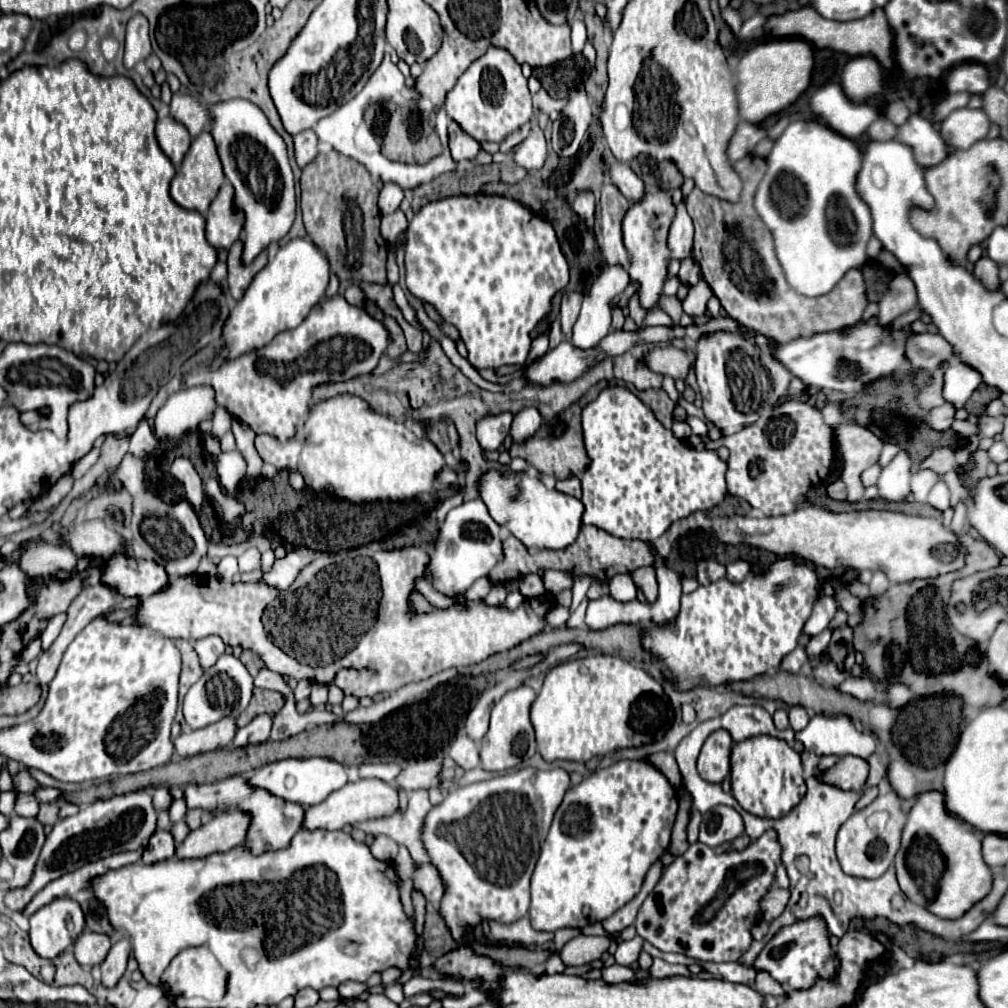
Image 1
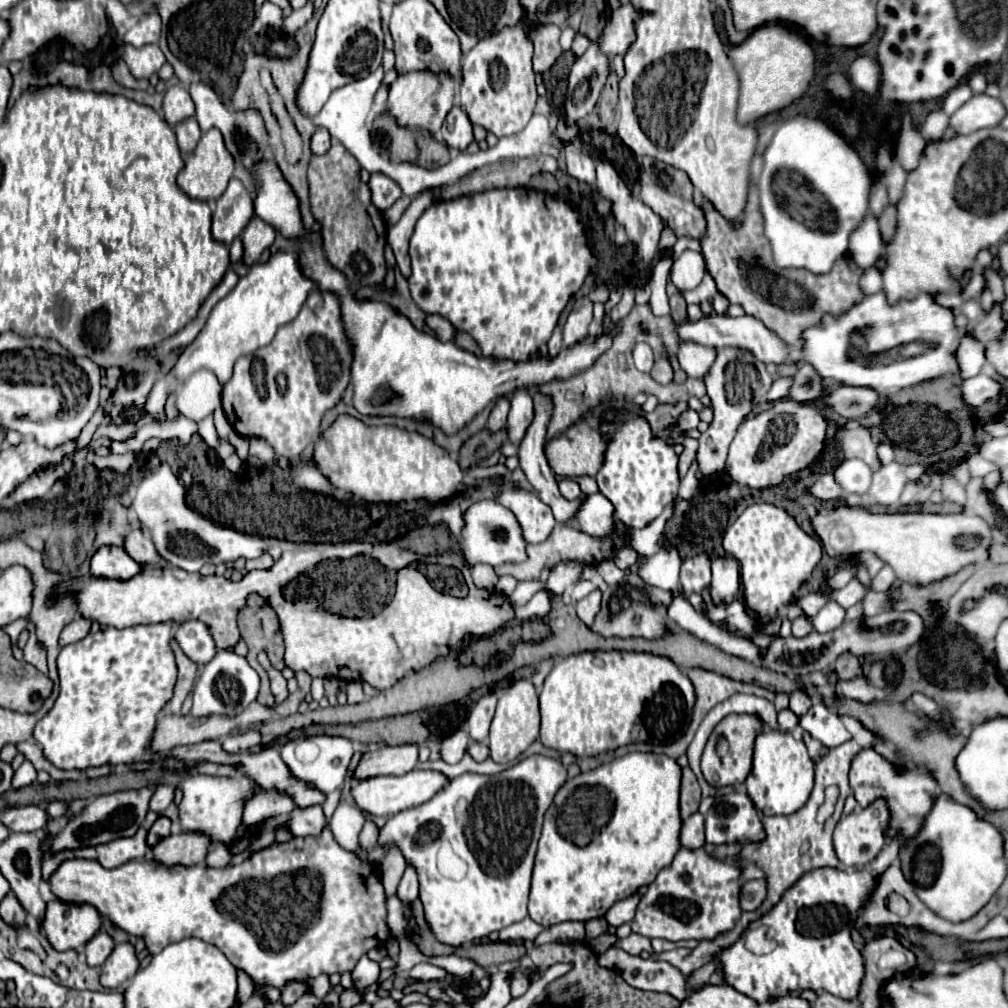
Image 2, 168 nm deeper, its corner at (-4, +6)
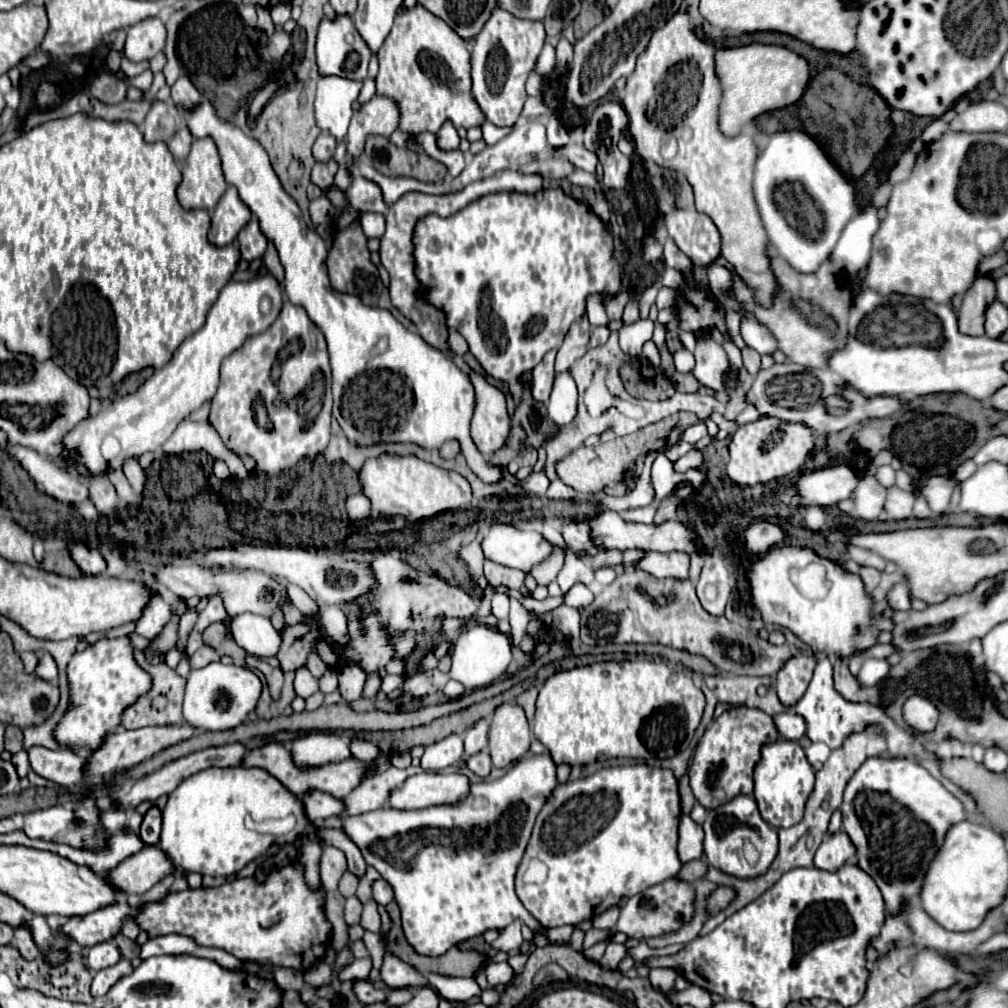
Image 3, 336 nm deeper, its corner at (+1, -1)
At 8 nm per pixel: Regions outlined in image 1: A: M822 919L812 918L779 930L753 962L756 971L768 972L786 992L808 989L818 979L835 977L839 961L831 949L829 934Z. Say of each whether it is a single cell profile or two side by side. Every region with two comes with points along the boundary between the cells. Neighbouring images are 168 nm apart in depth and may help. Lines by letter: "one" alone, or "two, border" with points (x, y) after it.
A: one

